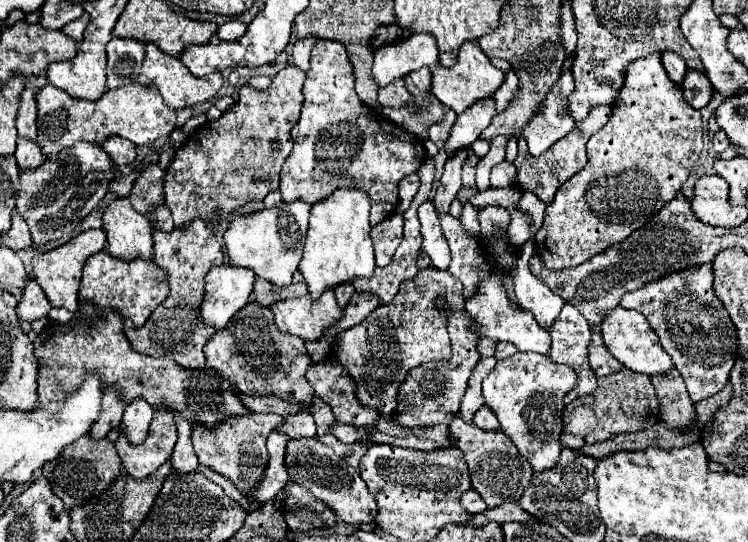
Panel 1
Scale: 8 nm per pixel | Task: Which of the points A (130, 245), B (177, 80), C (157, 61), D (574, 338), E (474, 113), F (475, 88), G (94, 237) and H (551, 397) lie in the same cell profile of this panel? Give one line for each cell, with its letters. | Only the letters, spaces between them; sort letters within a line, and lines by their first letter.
A
B C
D
E
F
G
H

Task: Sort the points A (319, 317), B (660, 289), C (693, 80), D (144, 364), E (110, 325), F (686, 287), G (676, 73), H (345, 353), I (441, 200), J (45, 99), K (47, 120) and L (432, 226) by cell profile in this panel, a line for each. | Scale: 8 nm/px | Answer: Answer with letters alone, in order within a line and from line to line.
A
B F
C
D E
G
H
I
J K
L

